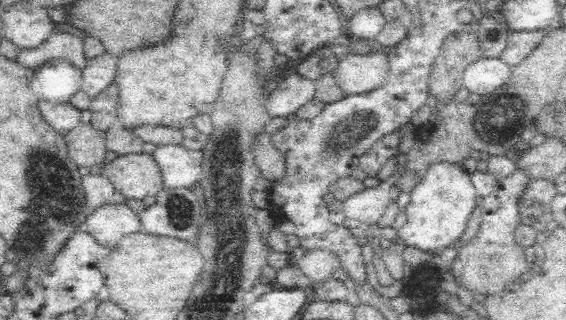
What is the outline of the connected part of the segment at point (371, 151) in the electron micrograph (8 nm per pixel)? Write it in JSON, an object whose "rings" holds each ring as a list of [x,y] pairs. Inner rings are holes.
{"rings":[[[392,132],[380,138],[365,151],[360,158],[358,167],[368,176],[376,177],[380,173],[380,169],[386,165],[386,161],[398,154],[399,139],[398,132]]]}

